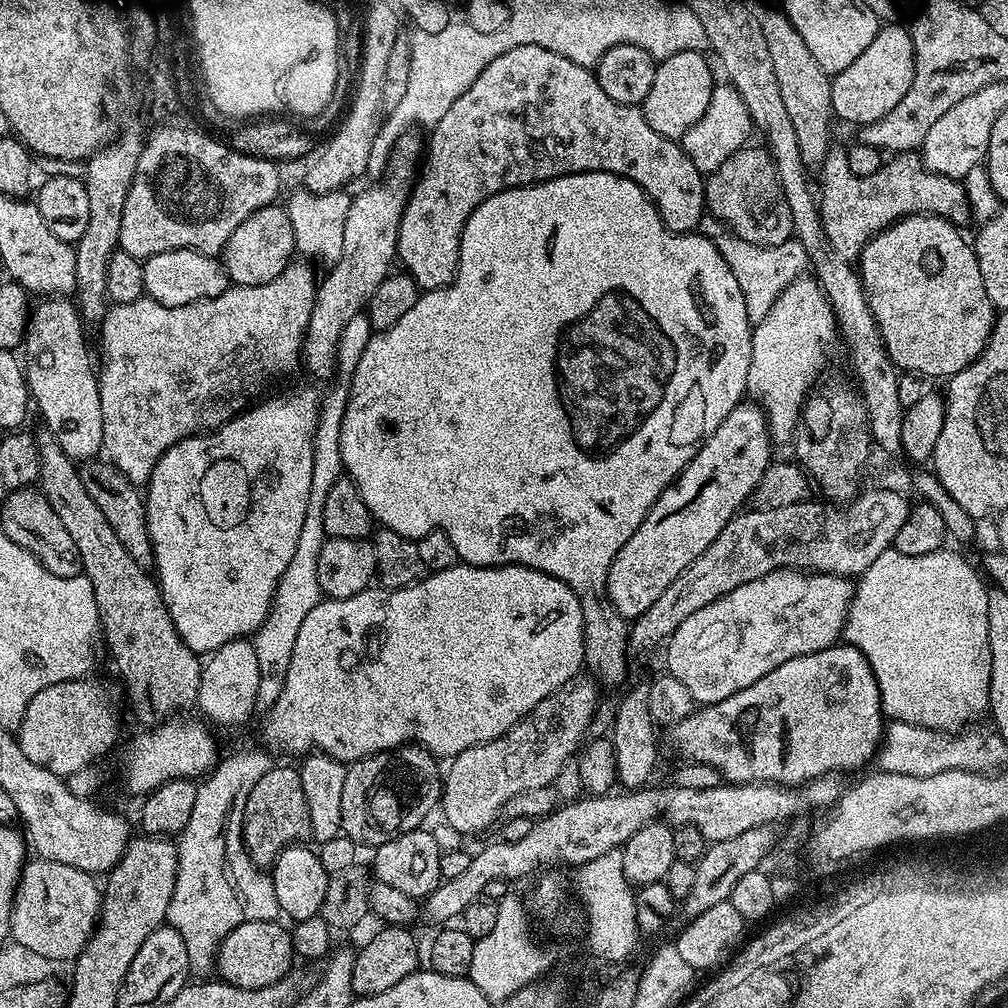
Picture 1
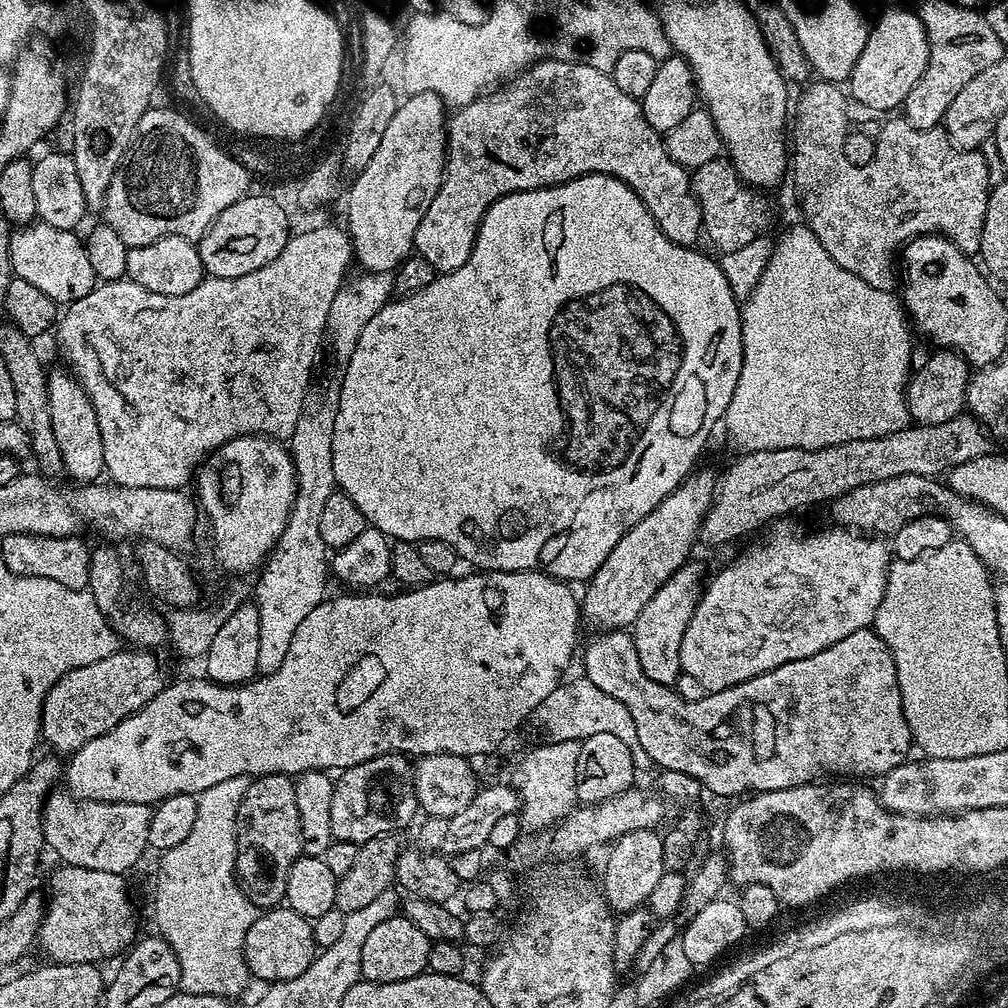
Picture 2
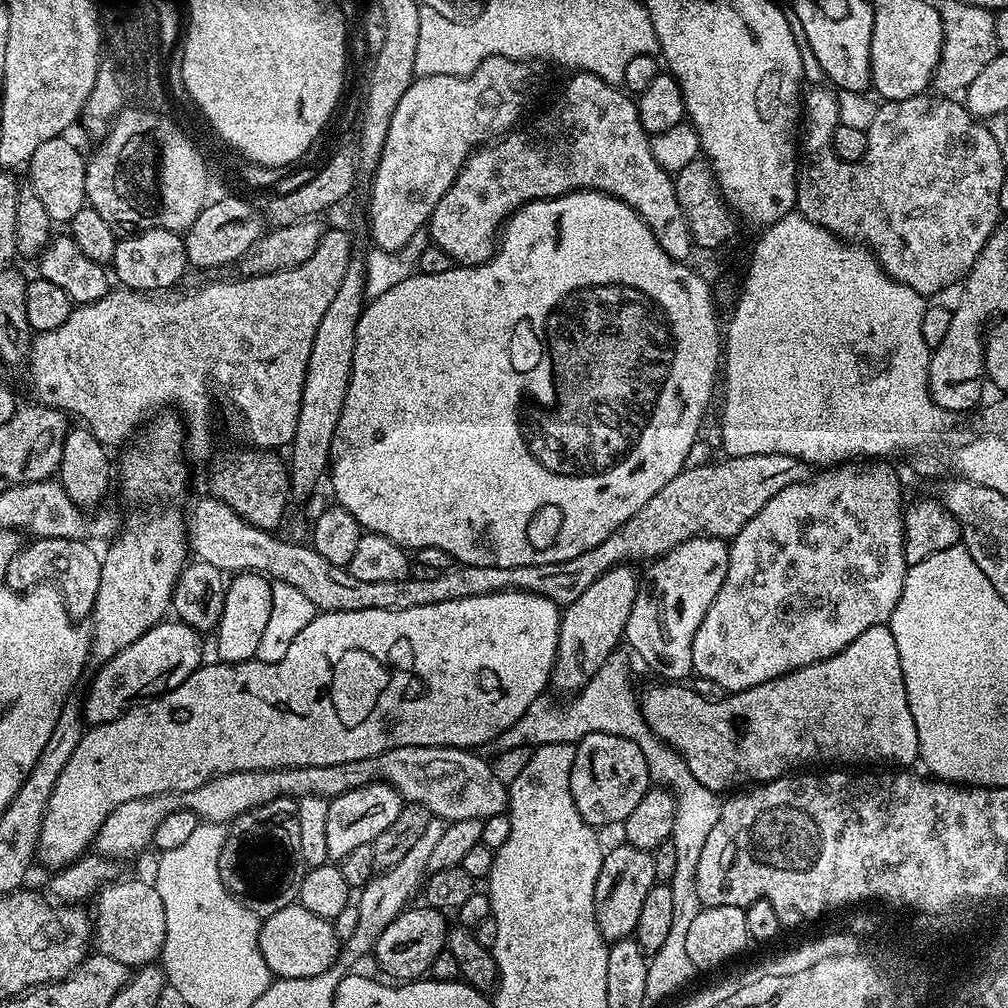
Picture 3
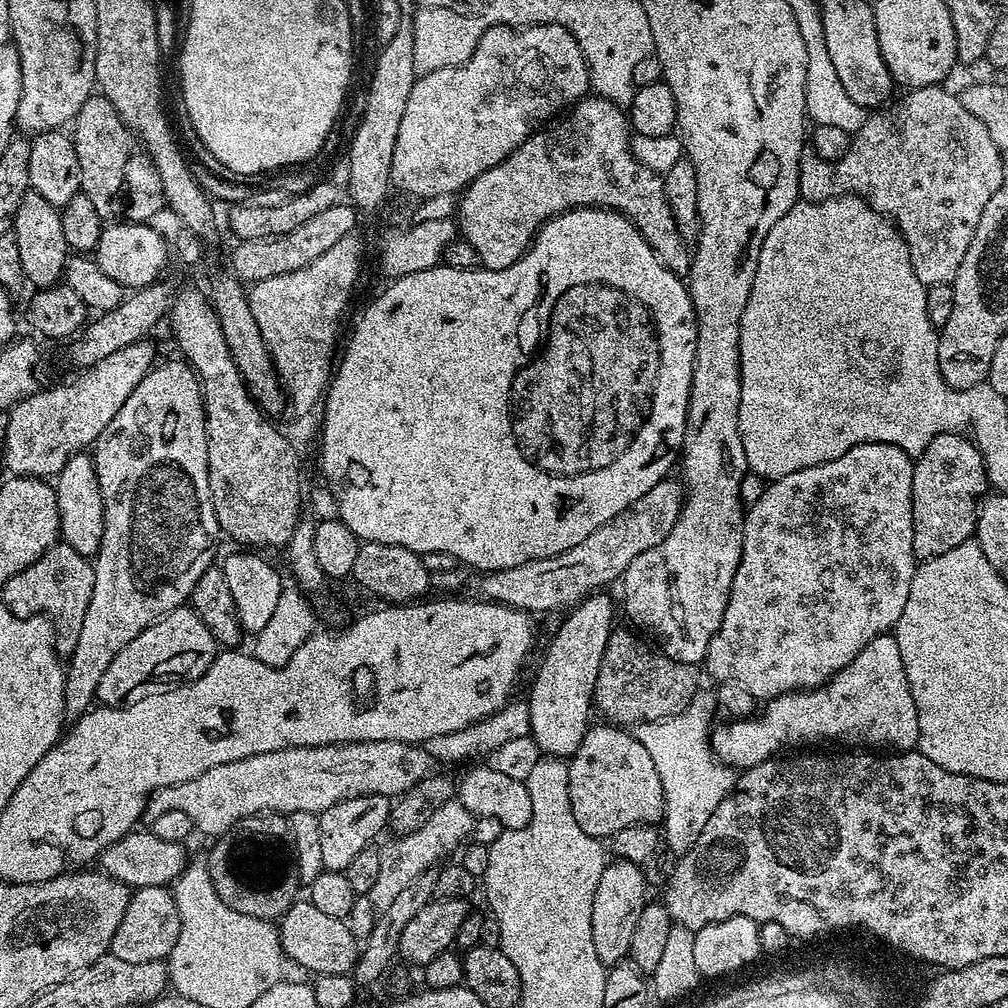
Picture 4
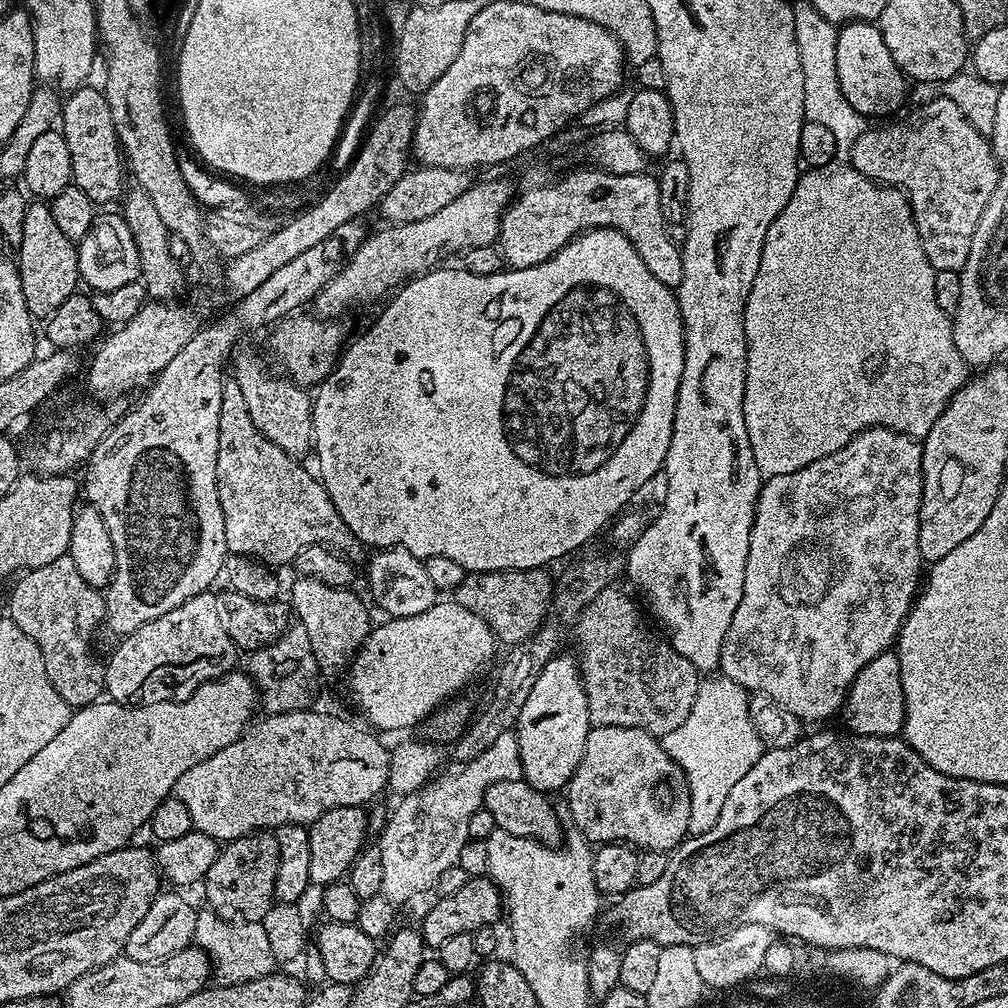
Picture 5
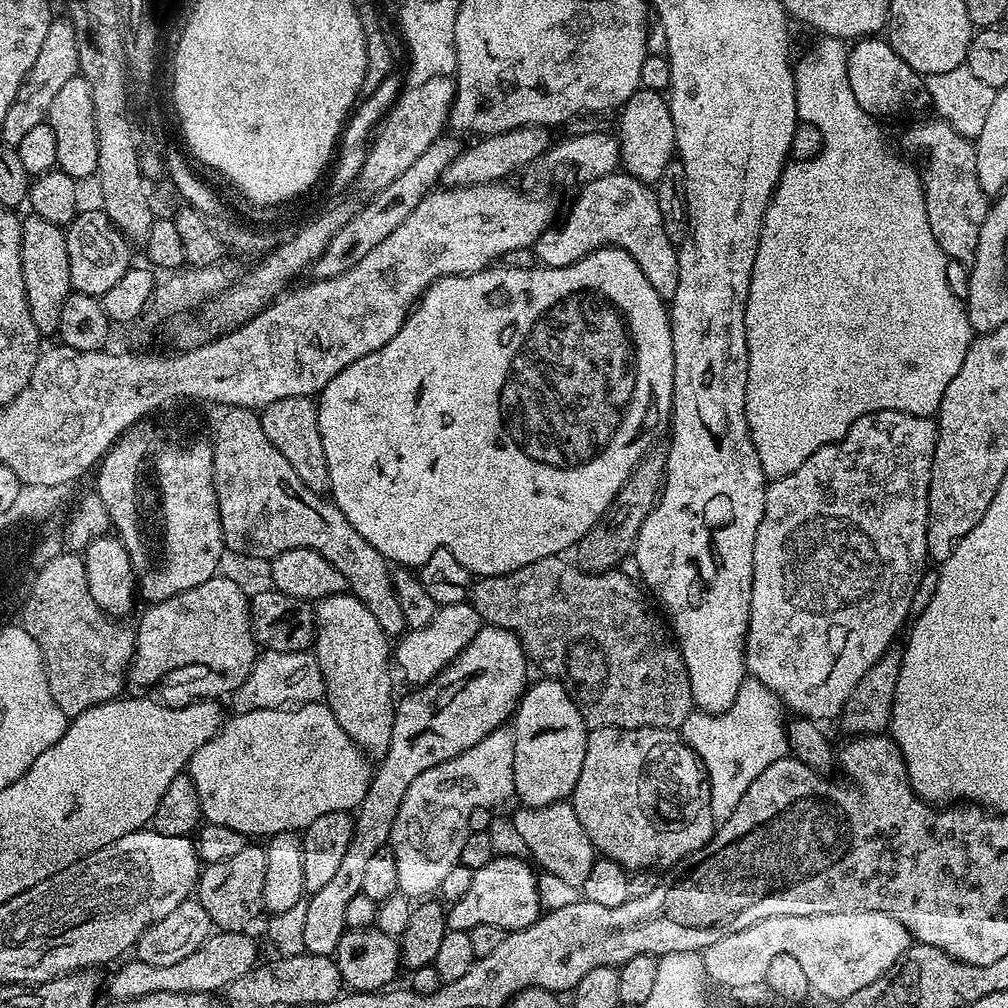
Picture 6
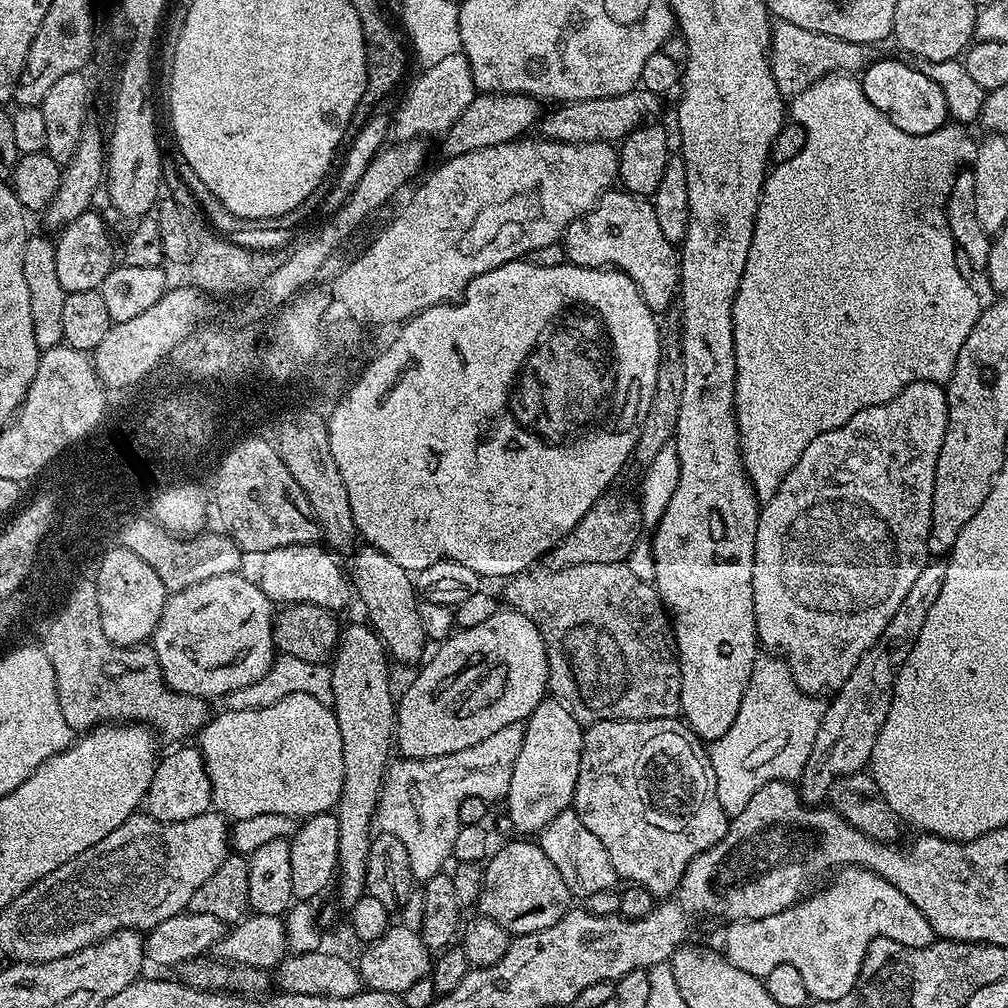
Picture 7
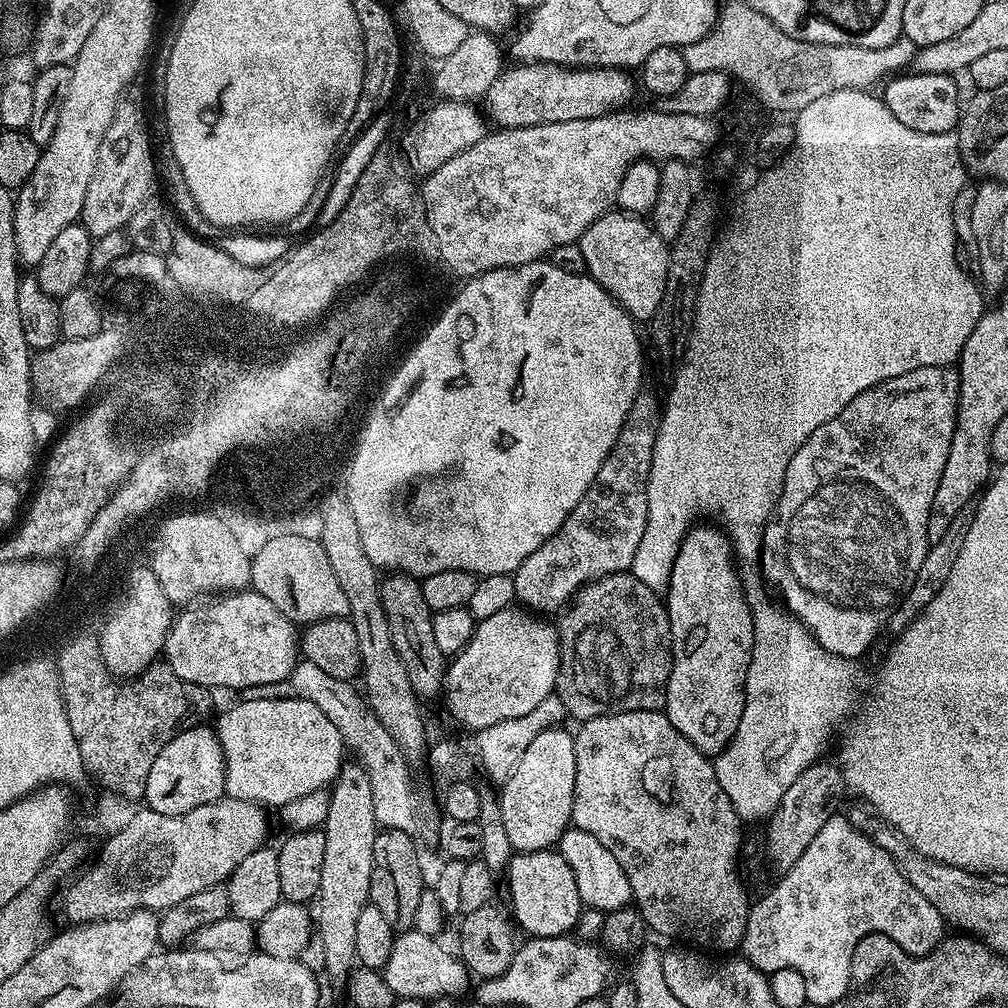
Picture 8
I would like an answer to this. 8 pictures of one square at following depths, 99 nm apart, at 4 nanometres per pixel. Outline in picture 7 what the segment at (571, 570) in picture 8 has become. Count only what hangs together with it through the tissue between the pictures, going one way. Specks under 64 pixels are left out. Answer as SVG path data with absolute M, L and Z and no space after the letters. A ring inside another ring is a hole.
M605 494L600 496L598 502L594 502L594 506L590 506L590 510L586 510L582 522L578 522L578 526L574 526L574 530L570 534L566 534L566 538L562 538L562 542L556 544L556 547L550 553L552 568L578 566L582 562L618 562L622 564L627 561L628 555L630 555L636 543L642 538L640 505L635 499L623 500L620 496L612 495Z

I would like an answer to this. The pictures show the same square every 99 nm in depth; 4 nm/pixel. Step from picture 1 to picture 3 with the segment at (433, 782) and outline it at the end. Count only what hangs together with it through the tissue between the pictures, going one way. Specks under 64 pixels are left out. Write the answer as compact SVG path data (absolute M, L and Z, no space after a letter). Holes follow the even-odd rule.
M363 784L361 788L354 788L344 792L341 796L334 796L328 800L326 814L326 850L333 861L339 862L343 856L350 854L357 846L372 844L382 830L397 818L403 810L405 801L396 789L388 784Z

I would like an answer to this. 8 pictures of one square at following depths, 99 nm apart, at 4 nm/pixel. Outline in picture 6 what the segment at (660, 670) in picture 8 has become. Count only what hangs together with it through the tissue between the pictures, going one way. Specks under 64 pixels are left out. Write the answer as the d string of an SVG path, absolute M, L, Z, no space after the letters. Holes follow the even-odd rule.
M563 555L538 558L538 562L530 562L530 566L522 566L513 572L498 574L497 576L479 577L472 585L470 603L475 612L479 614L483 623L491 627L511 630L522 642L524 652L529 661L541 668L543 675L549 680L556 680L570 694L570 698L578 706L585 724L589 729L594 728L663 728L665 730L679 730L686 722L686 718L694 710L692 691L690 690L690 678L686 670L686 662L682 658L679 647L674 643L665 621L658 615L653 601L647 600L645 589L635 579L631 580L624 570L610 572L584 572L571 559Z

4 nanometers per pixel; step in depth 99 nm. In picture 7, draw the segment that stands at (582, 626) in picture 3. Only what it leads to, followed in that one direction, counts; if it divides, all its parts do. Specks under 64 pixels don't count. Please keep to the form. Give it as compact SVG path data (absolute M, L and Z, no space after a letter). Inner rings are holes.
M545 698L528 715L524 724L522 750L518 750L518 758L514 762L514 774L510 778L506 797L506 803L508 803L506 817L517 833L539 834L552 819L558 817L558 814L573 807L572 796L576 792L583 745L584 728L576 721L574 714L570 714L570 710L566 710L566 706L562 706L558 701Z

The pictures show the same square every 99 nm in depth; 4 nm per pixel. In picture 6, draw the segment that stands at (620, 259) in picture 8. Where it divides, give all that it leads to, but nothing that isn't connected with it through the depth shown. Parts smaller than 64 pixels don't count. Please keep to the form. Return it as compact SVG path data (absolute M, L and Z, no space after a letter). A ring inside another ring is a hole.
M620 170L588 181L579 191L568 217L561 224L559 221L547 228L536 240L534 249L539 263L546 268L565 268L599 248L621 248L630 254L630 258L634 258L634 262L638 262L638 270L646 274L650 286L658 290L661 298L665 302L671 301L674 290L678 290L680 254L677 245L666 238L662 210L658 210L655 191Z

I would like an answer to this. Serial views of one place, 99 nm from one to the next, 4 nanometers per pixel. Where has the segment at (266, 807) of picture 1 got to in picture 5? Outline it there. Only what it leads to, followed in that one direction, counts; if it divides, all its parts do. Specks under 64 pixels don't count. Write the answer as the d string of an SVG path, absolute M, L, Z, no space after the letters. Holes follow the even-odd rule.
M261 830L227 841L202 881L202 889L208 895L207 907L222 919L234 923L263 921L267 912L277 903L279 869L280 847L275 831Z

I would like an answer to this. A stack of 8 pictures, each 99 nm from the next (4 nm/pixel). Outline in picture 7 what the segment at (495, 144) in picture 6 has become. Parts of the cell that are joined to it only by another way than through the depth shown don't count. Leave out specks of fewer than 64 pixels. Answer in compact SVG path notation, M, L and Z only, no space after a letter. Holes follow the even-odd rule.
M633 90L614 98L597 100L574 100L561 103L553 112L548 111L538 122L539 135L545 140L556 140L560 144L585 144L586 142L623 141L641 124L647 124L660 112L661 97L652 92Z

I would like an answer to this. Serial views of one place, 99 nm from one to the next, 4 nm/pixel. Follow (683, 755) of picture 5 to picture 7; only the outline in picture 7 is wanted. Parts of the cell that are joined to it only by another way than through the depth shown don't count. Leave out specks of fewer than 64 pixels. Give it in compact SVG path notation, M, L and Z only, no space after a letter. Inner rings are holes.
M764 654L757 659L756 665L752 667L750 682L742 694L734 726L730 726L722 738L713 740L710 744L718 802L722 802L722 810L726 815L731 818L742 814L742 810L746 810L746 802L750 802L750 798L754 798L754 794L758 794L764 784L775 780L799 781L808 765L812 753L812 737L818 734L825 707L825 701L820 696L809 696L796 685L791 670L779 656Z

